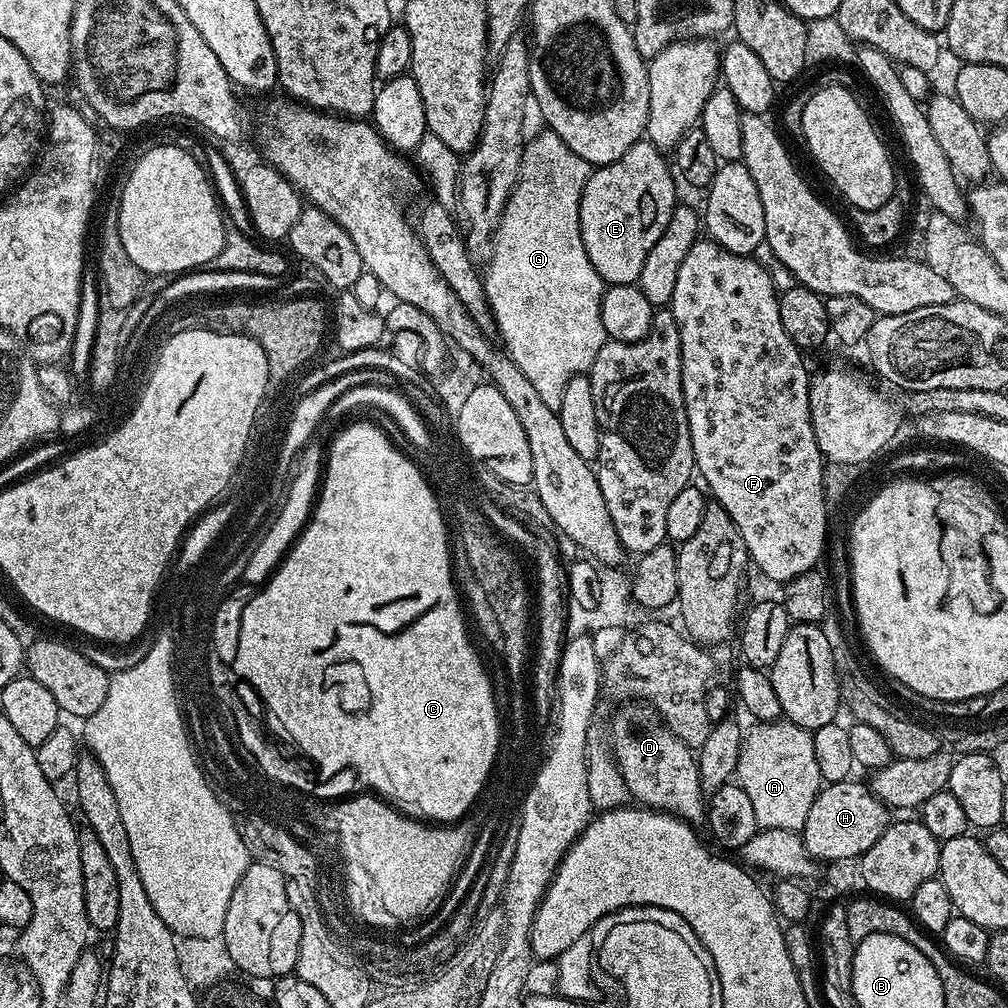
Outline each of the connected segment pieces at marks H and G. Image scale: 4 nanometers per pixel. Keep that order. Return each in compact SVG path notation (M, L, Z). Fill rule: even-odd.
M849 778L842 782L824 784L818 795L814 798L814 806L810 806L810 814L806 814L806 822L802 829L804 848L808 855L817 862L823 860L852 860L863 856L878 838L882 838L884 831L890 823L890 808L872 792L867 783L859 784L856 778Z
M543 131L538 133L533 140L531 137L525 143L520 179L512 187L512 193L504 207L504 213L500 216L498 226L492 234L490 251L487 253L487 255L489 254L488 269L483 270L482 279L484 293L489 306L492 308L492 324L494 329L496 328L497 334L500 335L501 342L504 343L502 345L503 351L514 362L514 366L518 366L518 370L522 370L522 374L526 374L528 381L534 385L534 390L538 390L542 402L546 402L546 406L550 406L550 410L559 413L562 406L562 393L566 390L566 382L570 382L570 378L587 373L591 369L594 358L598 358L598 350L602 350L602 346L609 341L606 330L602 326L602 314L600 313L600 303L604 297L606 285L604 279L594 270L594 266L586 254L586 246L582 246L582 230L580 229L580 195L584 192L586 182L592 177L594 166L590 162L586 162L586 158L574 154L574 150L570 150L570 146L566 146L566 142L562 142L562 138L558 138L556 132Z

